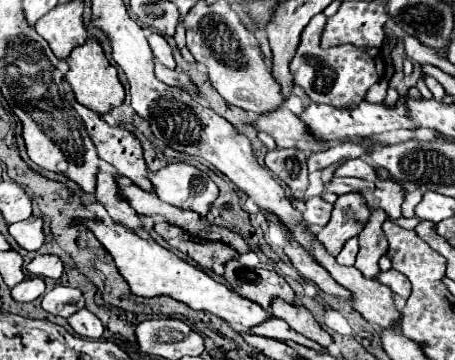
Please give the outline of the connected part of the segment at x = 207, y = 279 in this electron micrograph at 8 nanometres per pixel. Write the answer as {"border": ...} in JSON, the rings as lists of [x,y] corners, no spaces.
{"border":[[[77,218],[73,224],[85,226],[95,234],[95,238],[107,248],[107,252],[113,256],[119,274],[129,284],[131,292],[141,298],[157,298],[157,296],[171,296],[173,300],[179,300],[187,306],[191,306],[197,312],[209,312],[227,324],[231,324],[233,330],[249,330],[255,324],[261,324],[271,314],[265,312],[259,304],[239,296],[237,292],[229,290],[225,284],[215,282],[211,276],[207,276],[201,268],[181,260],[171,250],[159,246],[151,238],[141,238],[137,232],[131,232],[127,226],[121,226],[117,222],[103,222],[101,218]]]}

